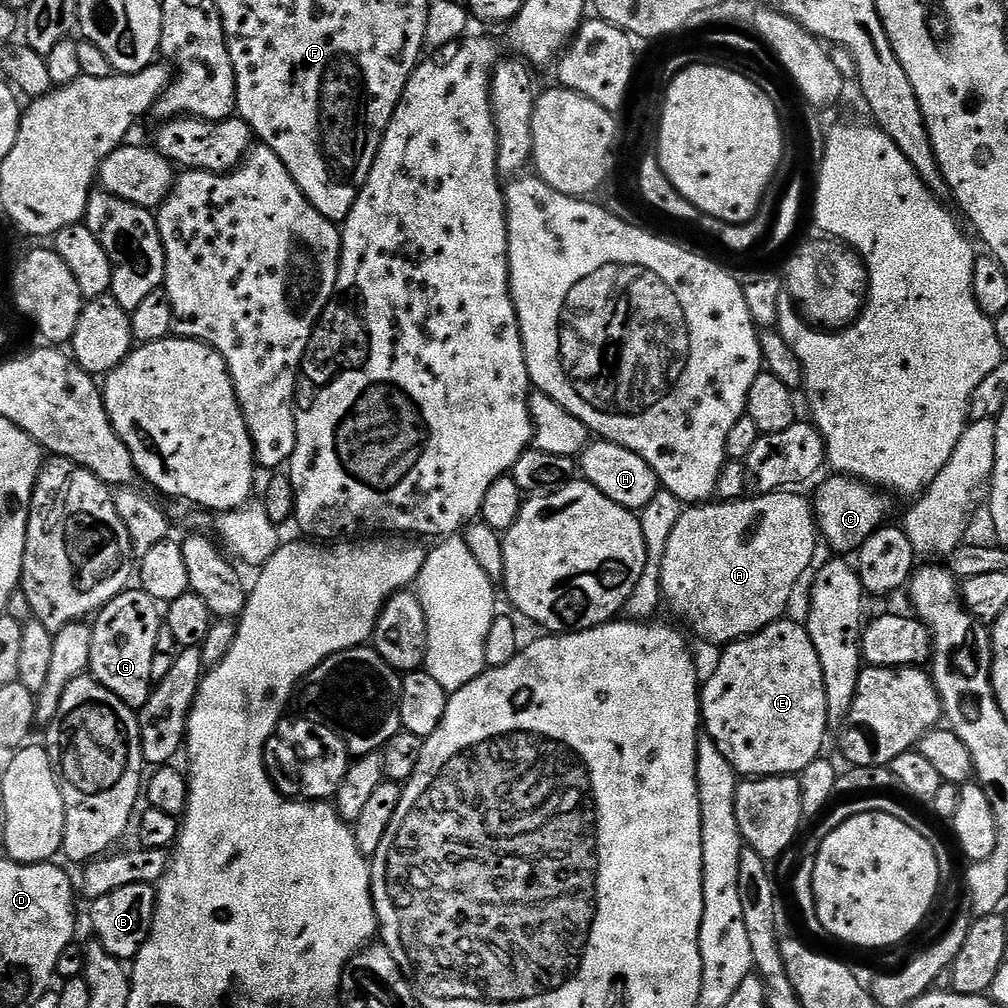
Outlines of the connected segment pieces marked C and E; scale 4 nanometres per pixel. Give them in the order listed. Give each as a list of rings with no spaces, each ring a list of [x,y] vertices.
[[[843,474],[829,475],[829,480],[814,495],[814,511],[819,535],[833,548],[833,553],[855,553],[861,544],[885,523],[889,497],[873,485]]]
[[[781,618],[775,624],[766,626],[761,632],[747,636],[745,640],[735,640],[723,649],[720,661],[712,672],[709,680],[705,679],[700,694],[700,715],[702,728],[706,735],[726,754],[726,762],[735,772],[744,778],[759,778],[761,776],[790,776],[799,774],[810,762],[821,759],[824,739],[828,736],[830,725],[828,722],[828,707],[826,706],[826,686],[822,682],[822,662],[818,662],[818,650],[814,650],[814,642],[810,642],[810,634],[803,623],[795,624],[789,618]]]

